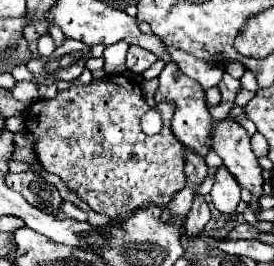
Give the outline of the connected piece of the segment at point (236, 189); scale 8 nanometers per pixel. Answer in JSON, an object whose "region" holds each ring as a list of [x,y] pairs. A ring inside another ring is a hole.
{"region":[[[220,166],[214,174],[214,186],[212,186],[212,202],[220,212],[234,212],[238,202],[240,202],[240,184],[238,180],[234,180],[234,176],[228,174],[228,170],[224,166]]]}

